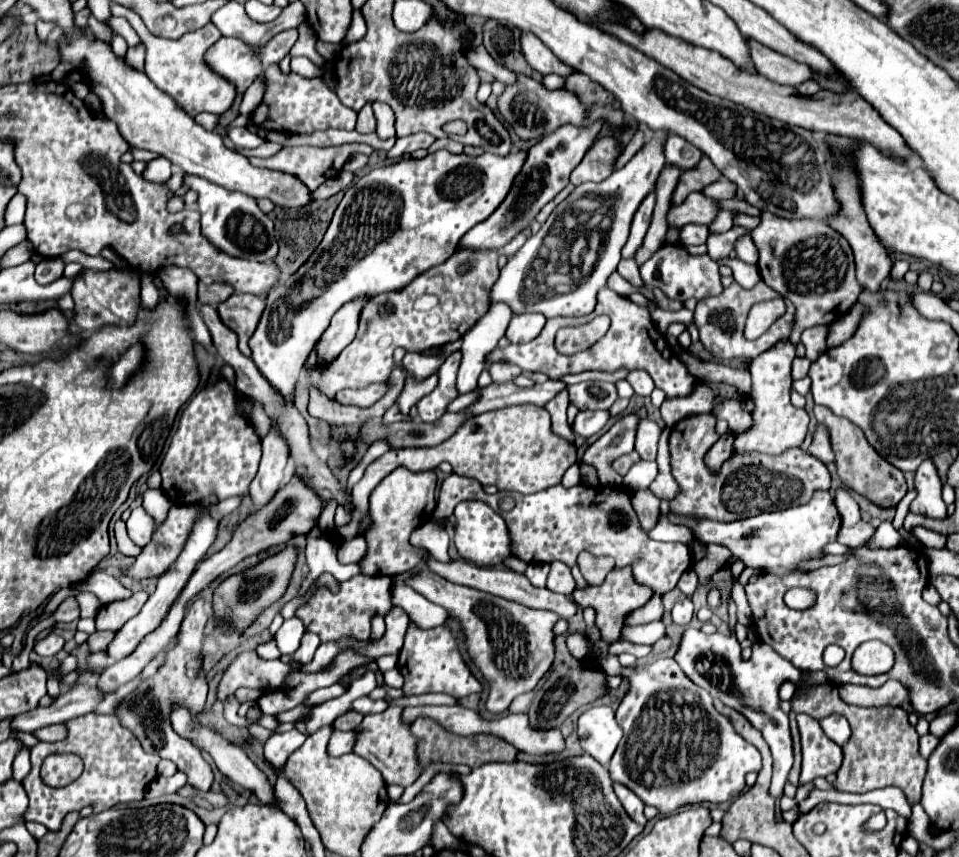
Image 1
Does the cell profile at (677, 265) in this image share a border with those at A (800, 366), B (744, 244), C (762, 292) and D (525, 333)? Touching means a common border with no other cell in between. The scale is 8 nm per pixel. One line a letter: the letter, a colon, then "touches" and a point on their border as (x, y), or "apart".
A: apart
B: apart
C: touches (711, 296)
D: apart

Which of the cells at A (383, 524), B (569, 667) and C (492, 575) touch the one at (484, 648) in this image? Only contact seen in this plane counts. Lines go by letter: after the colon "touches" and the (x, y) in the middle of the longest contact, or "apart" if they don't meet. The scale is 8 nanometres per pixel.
A: touches (415, 570)
B: touches (542, 677)
C: touches (490, 593)

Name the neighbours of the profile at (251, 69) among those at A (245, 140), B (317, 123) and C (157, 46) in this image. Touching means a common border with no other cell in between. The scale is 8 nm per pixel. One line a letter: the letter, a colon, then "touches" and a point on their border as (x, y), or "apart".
A: apart
B: touches (268, 67)
C: touches (216, 71)

